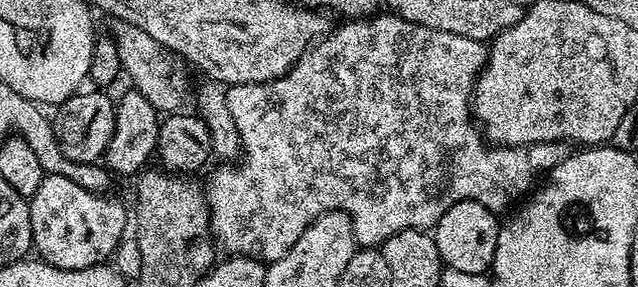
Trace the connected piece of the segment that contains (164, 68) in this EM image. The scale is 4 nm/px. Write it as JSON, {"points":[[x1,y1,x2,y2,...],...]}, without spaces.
{"points":[[113,20,111,24,110,34,117,45,121,70,125,78,128,76,132,80,131,88,146,95,146,99,150,99,152,106,161,114,177,114,183,110,187,97,188,100,190,97,190,91,188,95,188,77,176,65,178,63,175,58,158,42,150,39,150,35,146,35,146,31,142,31,142,27,134,27,134,23,117,20]]}

